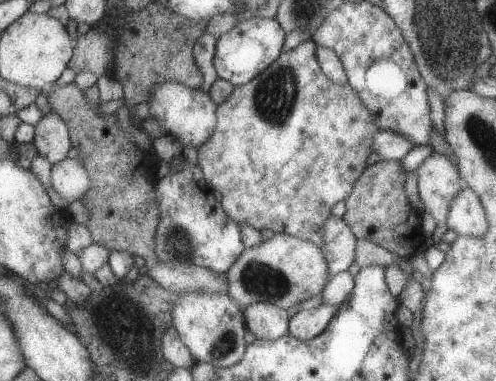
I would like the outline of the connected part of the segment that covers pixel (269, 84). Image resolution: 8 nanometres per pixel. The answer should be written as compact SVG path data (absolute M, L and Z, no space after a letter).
M310 39L302 42L294 49L286 51L286 53L281 53L280 57L266 67L258 77L251 79L244 85L234 86L230 97L224 103L217 104L216 121L217 124L212 137L202 147L197 149L197 164L202 169L204 177L213 191L218 191L218 193L222 194L221 204L228 217L234 219L238 225L249 225L258 231L271 229L274 233L284 233L284 235L291 235L311 241L323 250L324 231L322 231L322 227L324 227L326 219L330 217L332 207L338 202L346 201L352 195L354 183L364 173L364 170L367 168L367 159L373 152L372 139L380 131L380 127L376 125L372 113L362 103L362 99L358 97L358 93L354 91L352 86L336 85L336 83L332 83L324 75L320 67L320 62L316 57L316 44Z

